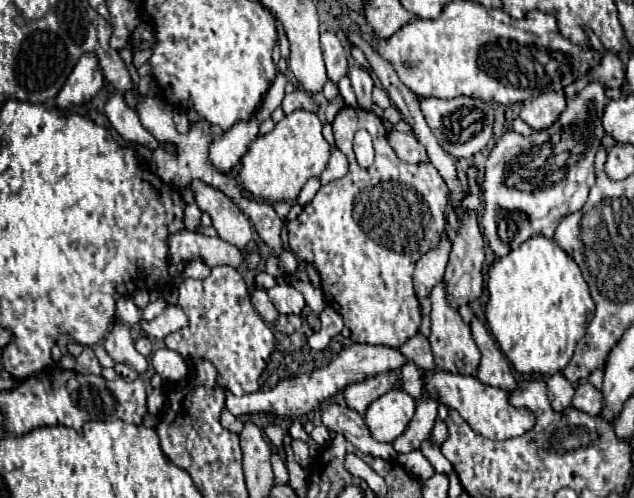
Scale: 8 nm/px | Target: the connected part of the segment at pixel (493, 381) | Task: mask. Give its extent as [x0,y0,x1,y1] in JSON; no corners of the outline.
[471,318,517,390]

